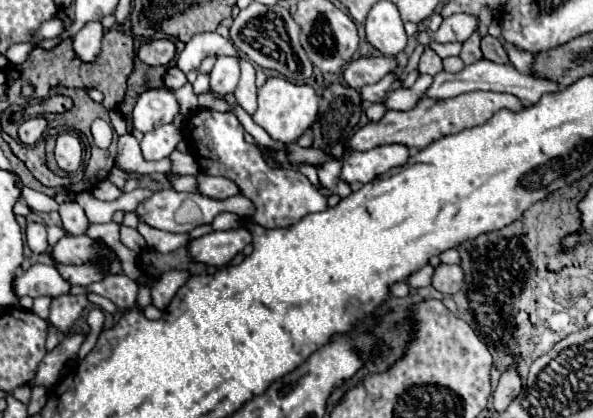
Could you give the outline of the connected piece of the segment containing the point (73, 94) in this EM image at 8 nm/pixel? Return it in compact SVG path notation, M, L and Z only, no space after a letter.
M54 88L50 94L64 94L64 96L70 96L74 106L70 110L70 128L82 132L84 136L88 136L88 140L92 138L90 134L90 124L96 120L96 118L102 118L108 122L108 110L100 104L100 102L94 102L90 100L88 92L86 90L64 90L64 88Z

